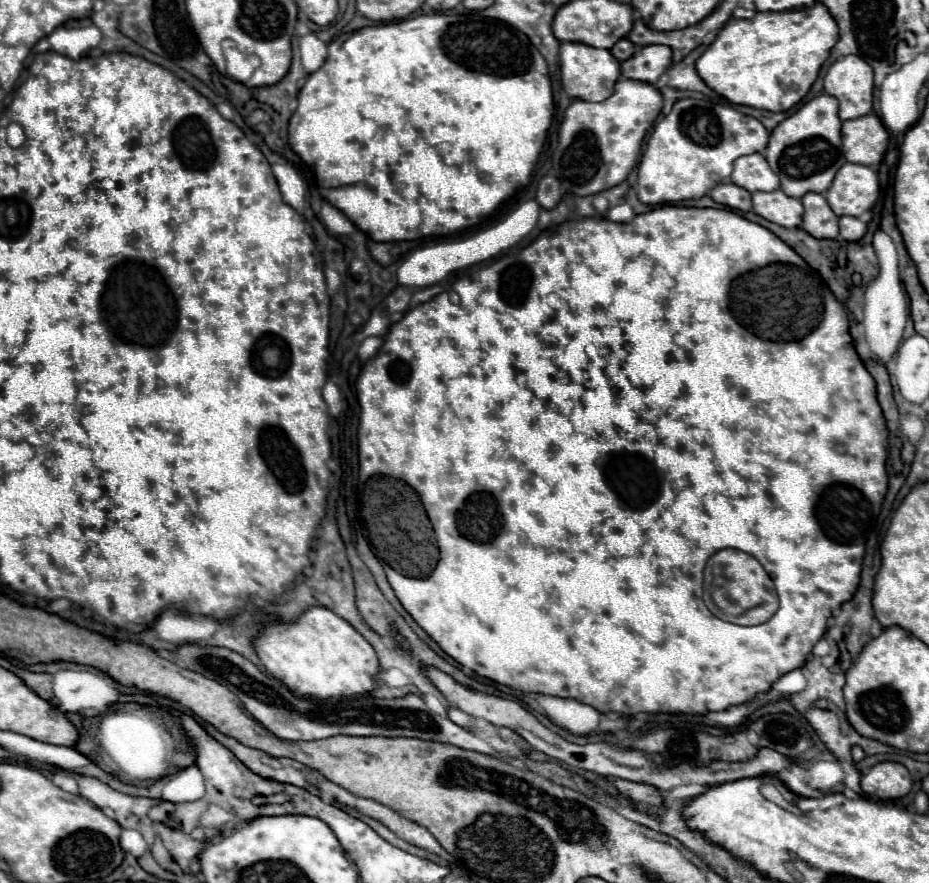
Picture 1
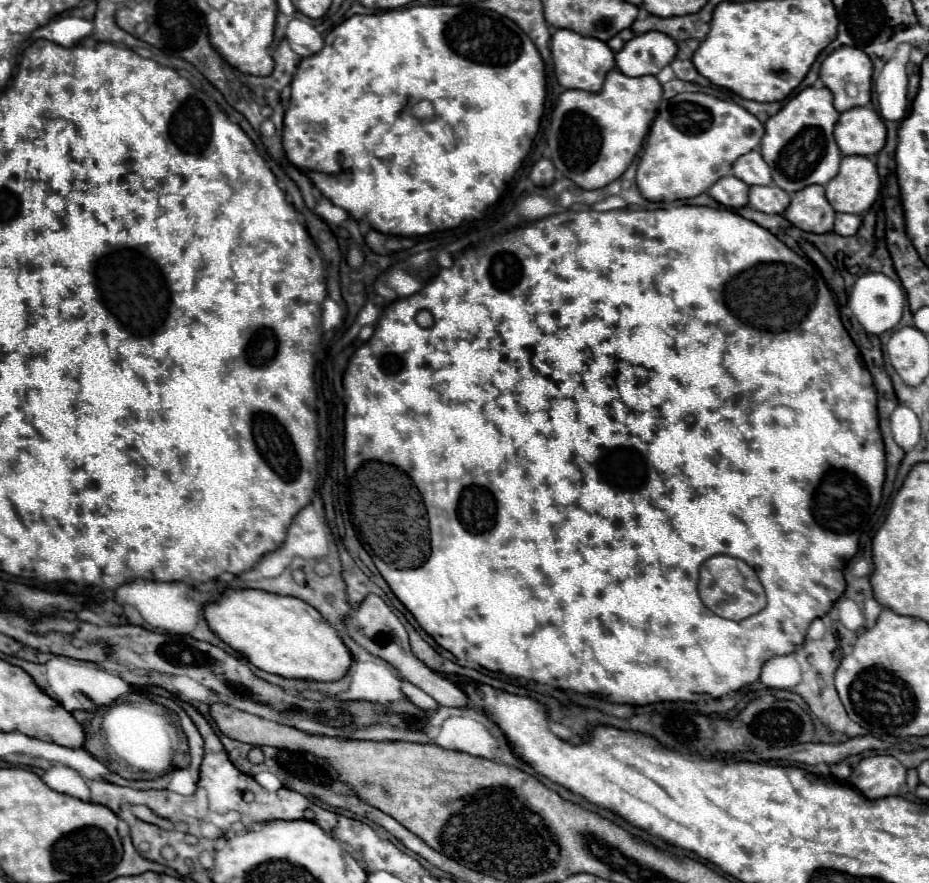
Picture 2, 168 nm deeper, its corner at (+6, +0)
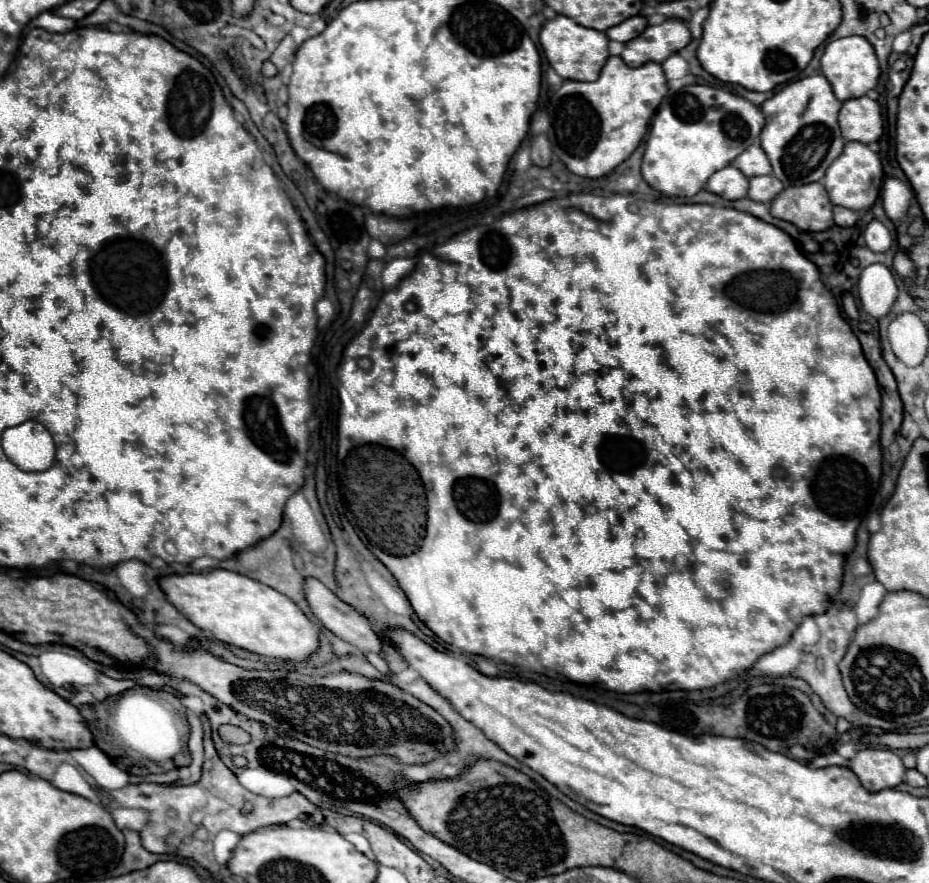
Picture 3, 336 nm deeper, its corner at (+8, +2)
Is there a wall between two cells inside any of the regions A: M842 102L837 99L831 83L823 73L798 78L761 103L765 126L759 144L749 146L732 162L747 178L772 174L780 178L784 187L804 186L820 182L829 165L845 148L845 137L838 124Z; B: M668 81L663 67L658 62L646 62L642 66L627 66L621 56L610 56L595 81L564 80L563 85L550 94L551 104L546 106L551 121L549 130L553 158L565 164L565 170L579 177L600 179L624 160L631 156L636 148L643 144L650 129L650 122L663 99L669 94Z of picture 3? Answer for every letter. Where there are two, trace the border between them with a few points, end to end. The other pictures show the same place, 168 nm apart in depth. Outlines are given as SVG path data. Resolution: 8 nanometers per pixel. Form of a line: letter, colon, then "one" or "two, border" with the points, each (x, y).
A: two, border (759, 144), (768, 159), (772, 173)
B: one

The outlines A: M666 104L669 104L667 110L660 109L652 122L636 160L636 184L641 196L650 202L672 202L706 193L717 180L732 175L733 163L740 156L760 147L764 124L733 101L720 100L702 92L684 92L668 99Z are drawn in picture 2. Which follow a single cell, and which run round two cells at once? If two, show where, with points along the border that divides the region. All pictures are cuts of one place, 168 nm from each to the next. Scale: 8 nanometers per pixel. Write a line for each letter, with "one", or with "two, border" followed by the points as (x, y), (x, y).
A: one

